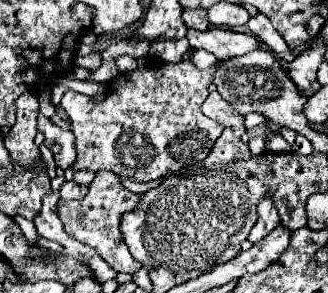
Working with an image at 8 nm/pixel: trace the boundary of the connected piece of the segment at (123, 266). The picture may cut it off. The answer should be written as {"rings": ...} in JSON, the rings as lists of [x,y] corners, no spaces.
{"rings":[[[99,171],[93,179],[93,183],[89,185],[89,193],[81,199],[81,201],[59,201],[57,205],[57,213],[63,221],[65,231],[79,239],[81,243],[93,247],[117,273],[135,273],[141,269],[141,263],[133,259],[133,255],[129,253],[121,229],[119,229],[119,217],[125,211],[131,211],[139,201],[137,193],[127,191],[115,173],[111,171]]]}

